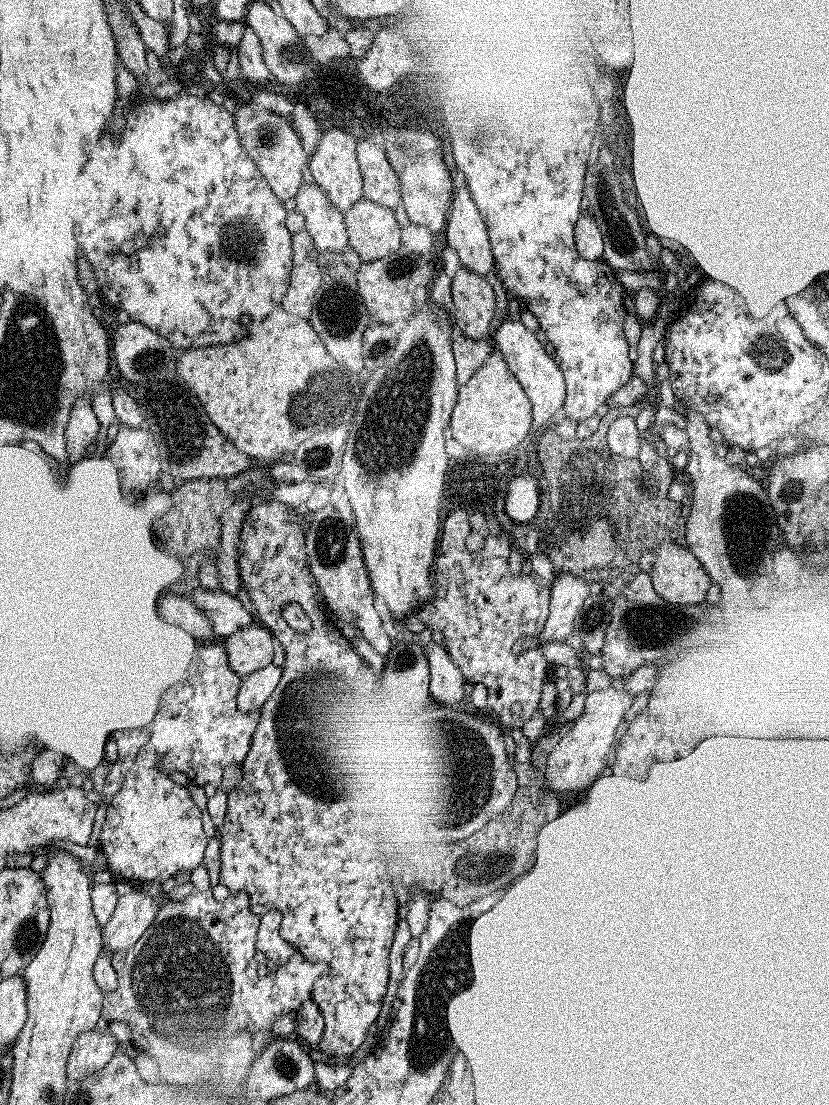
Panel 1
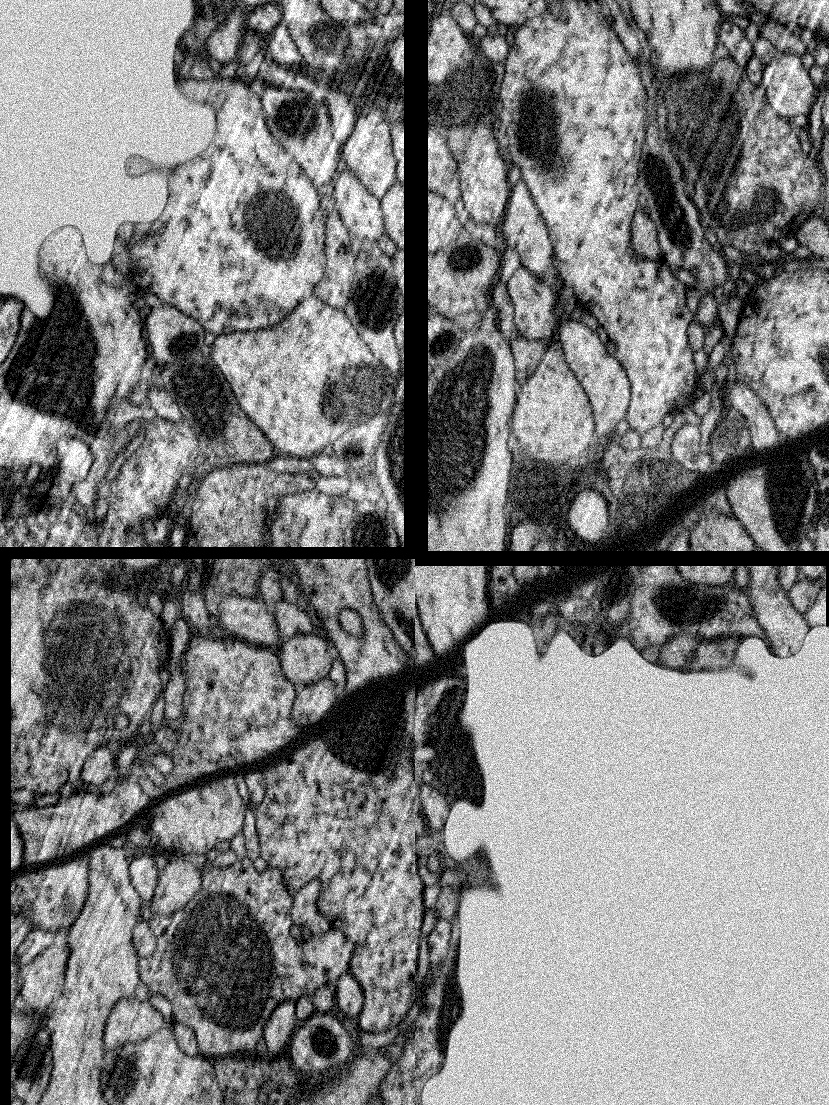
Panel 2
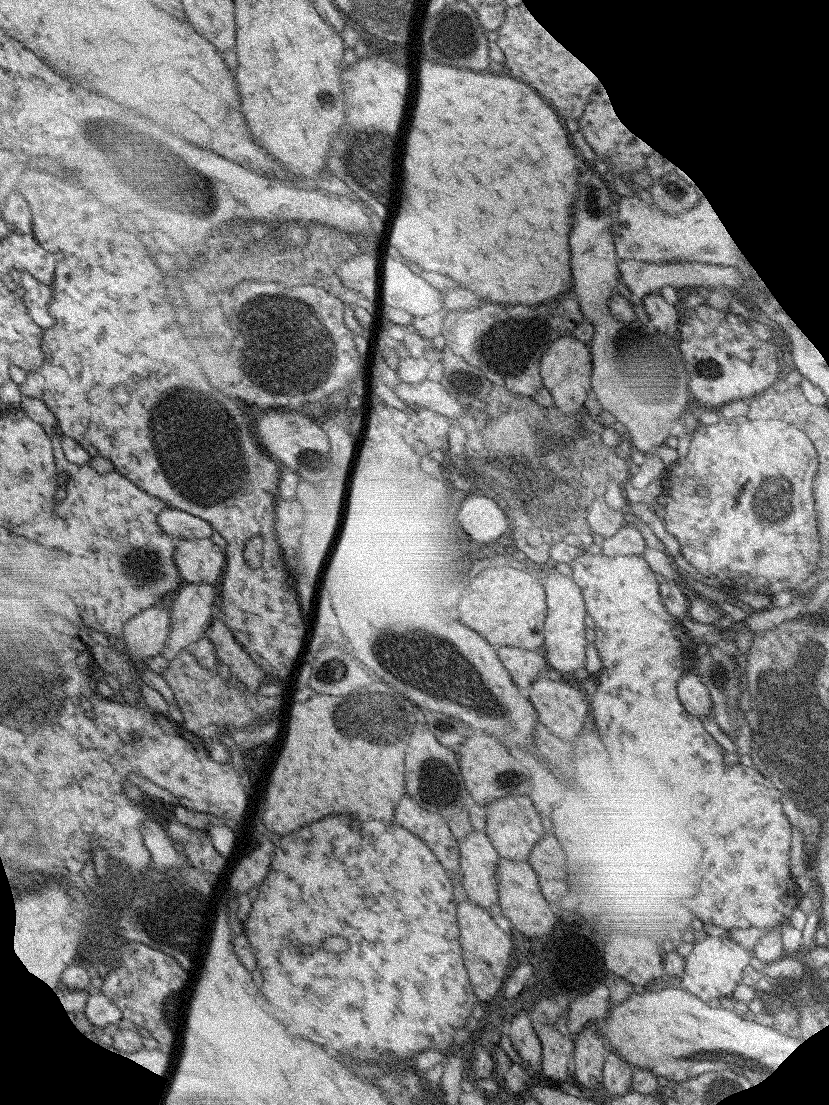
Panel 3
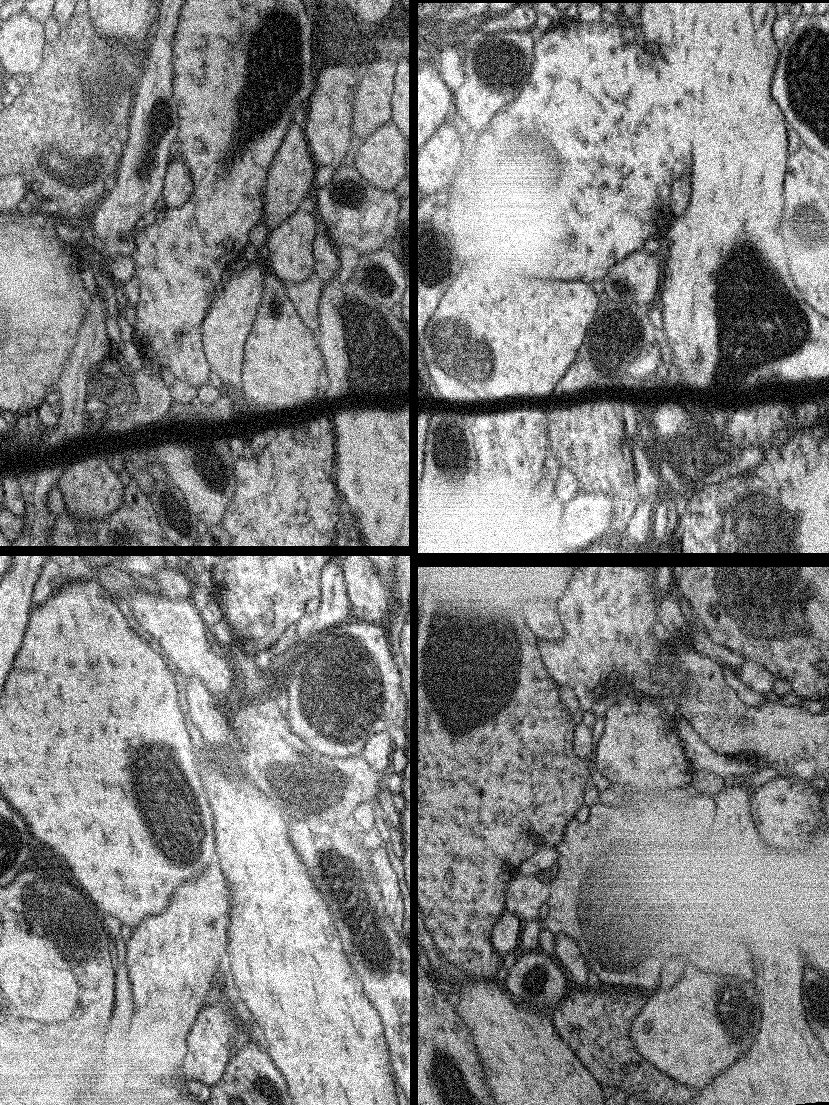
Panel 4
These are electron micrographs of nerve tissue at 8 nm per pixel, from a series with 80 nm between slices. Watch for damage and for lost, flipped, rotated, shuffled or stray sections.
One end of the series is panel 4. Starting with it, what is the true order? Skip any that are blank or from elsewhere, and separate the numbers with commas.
4, 2, 1, 3

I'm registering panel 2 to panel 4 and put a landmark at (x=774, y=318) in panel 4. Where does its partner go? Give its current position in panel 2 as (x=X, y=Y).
(x=40, y=372)

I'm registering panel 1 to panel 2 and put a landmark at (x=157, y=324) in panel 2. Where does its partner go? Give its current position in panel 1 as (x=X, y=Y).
(x=129, y=339)

